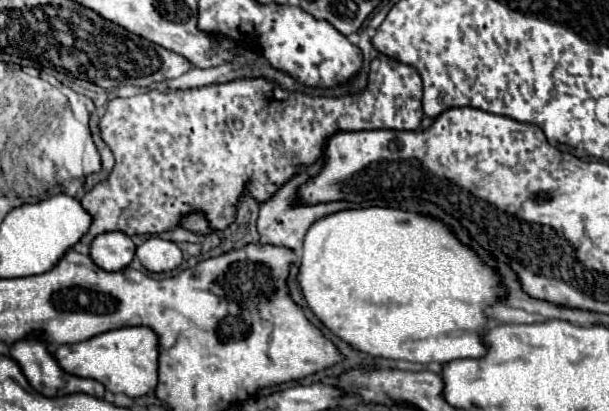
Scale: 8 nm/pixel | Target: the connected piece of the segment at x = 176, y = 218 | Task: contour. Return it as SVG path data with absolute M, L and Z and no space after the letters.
M377 56L371 66L369 66L369 84L367 90L363 92L363 96L339 96L339 98L329 98L329 96L307 96L303 92L285 92L285 98L281 98L281 92L275 92L273 88L269 88L269 98L263 94L263 80L267 78L239 78L239 80L231 80L225 84L213 84L213 86L201 86L201 88L189 88L189 90L173 90L173 92L161 92L161 90L149 90L149 92L141 92L135 94L131 98L115 98L109 102L107 112L103 114L99 128L101 128L101 136L105 140L105 144L111 148L113 156L115 156L115 168L109 174L107 180L95 184L81 200L83 208L93 216L93 224L89 228L89 232L81 238L83 242L91 242L95 236L105 234L105 232L125 232L129 236L135 234L161 234L167 230L173 230L177 226L181 226L183 216L191 214L191 212L199 212L207 218L209 226L213 230L225 230L227 226L231 226L235 222L237 216L237 206L241 202L243 194L249 194L253 200L257 200L259 204L263 204L263 200L271 200L271 196L275 196L275 192L279 192L279 188L291 180L295 174L299 174L303 168L315 164L327 146L327 140L337 134L337 132L355 132L355 130L419 130L421 120L423 120L423 110L421 110L421 96L423 96L423 82L421 76L415 68L411 68L409 64L401 64L393 58L387 56Z

